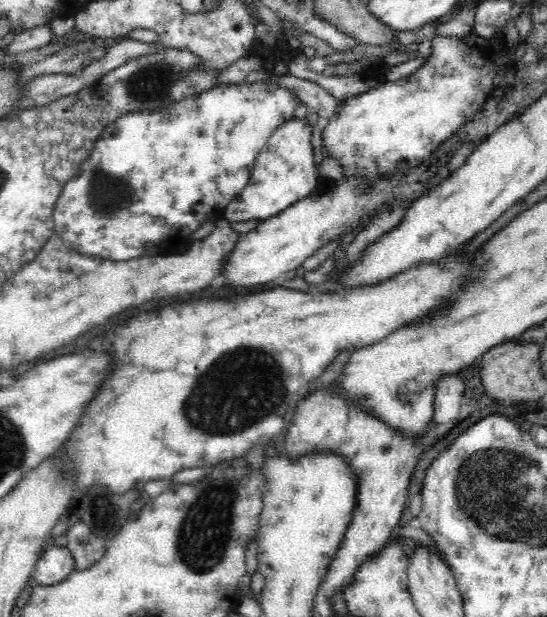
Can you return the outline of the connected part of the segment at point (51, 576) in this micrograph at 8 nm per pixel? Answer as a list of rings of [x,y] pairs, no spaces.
[[[53,546],[38,558],[33,569],[34,579],[40,585],[54,585],[64,581],[75,570],[75,561],[67,546]]]

